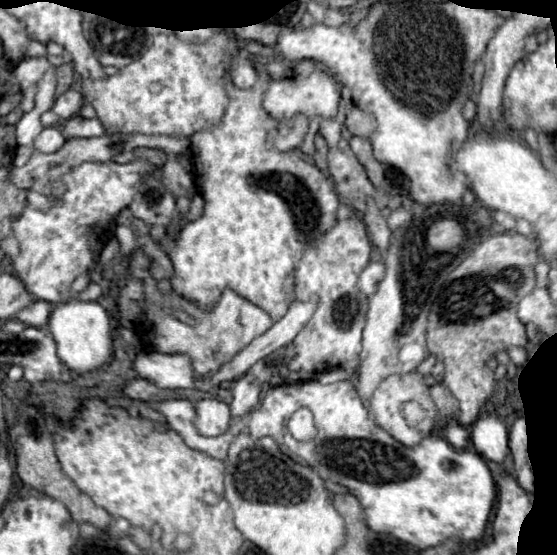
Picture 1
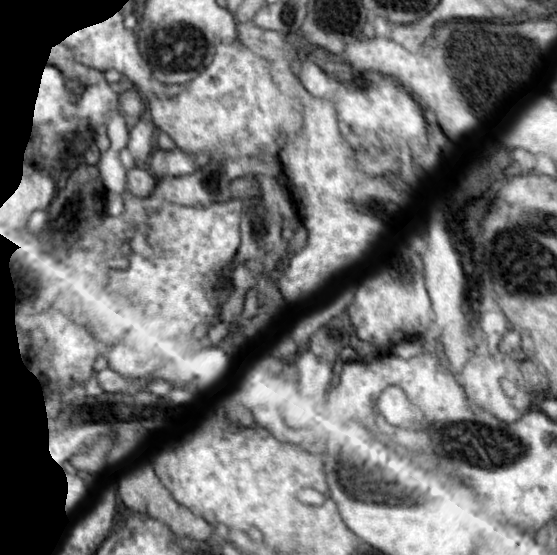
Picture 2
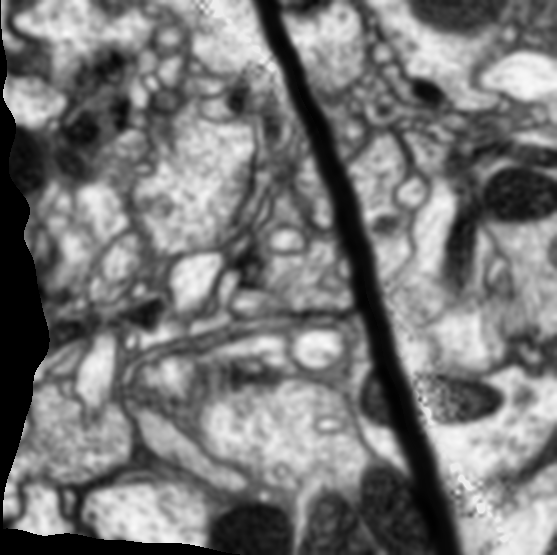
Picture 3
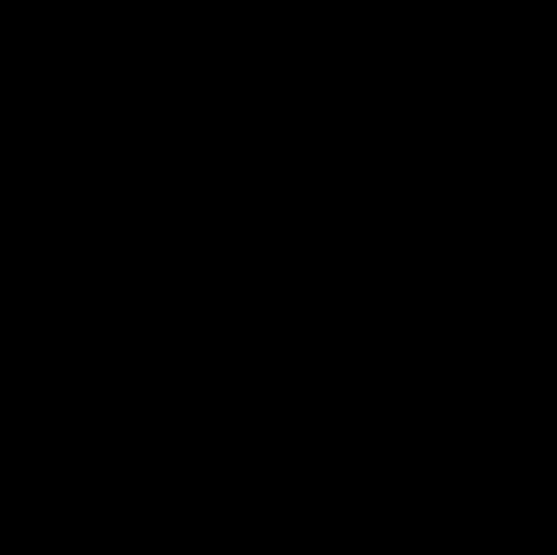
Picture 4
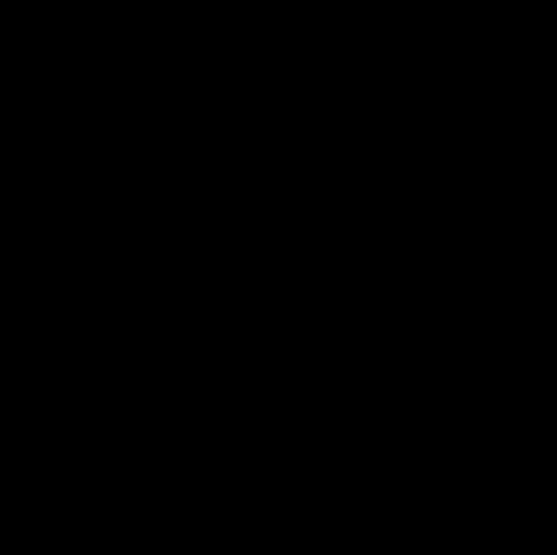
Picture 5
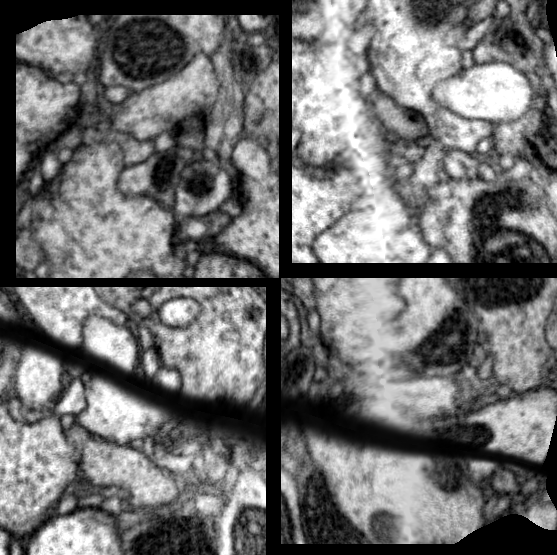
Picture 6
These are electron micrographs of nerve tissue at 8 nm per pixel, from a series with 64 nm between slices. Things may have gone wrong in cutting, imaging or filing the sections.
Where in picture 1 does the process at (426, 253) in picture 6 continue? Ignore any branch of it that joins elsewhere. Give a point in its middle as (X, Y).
(371, 277)

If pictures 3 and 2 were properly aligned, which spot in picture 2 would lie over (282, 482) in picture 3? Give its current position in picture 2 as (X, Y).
(253, 544)

